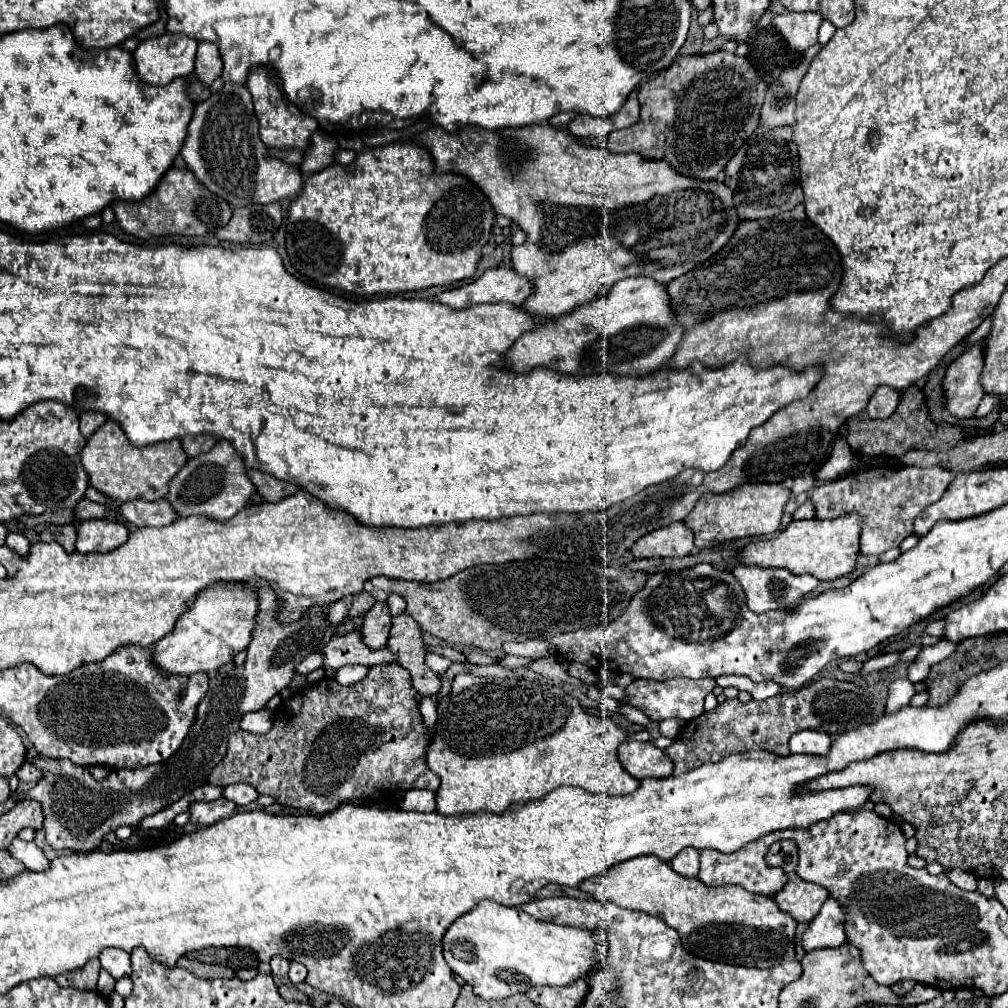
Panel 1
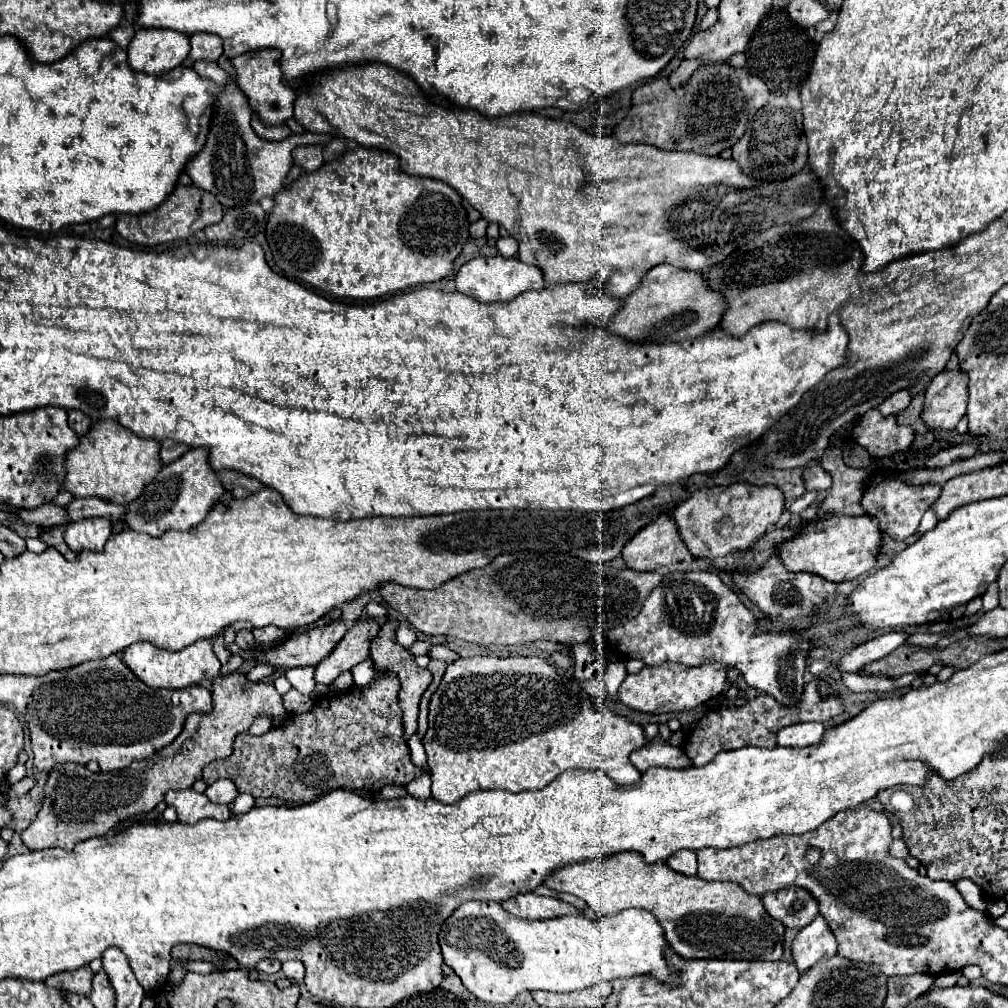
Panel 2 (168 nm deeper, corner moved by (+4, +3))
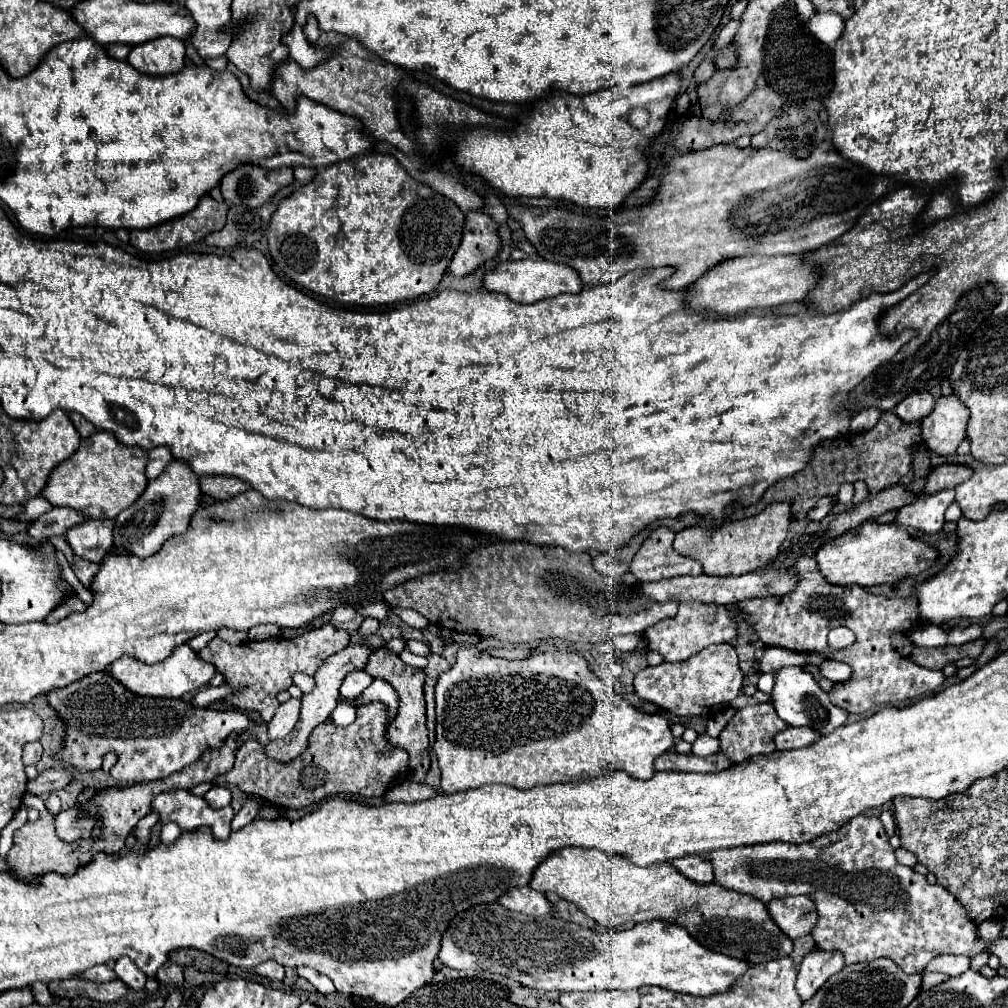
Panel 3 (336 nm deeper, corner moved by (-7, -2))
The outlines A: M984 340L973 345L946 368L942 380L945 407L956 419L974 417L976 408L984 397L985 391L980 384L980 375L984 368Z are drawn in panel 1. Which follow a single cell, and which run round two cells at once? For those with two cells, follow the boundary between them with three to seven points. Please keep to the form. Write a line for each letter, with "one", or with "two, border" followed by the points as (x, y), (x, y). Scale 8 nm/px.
A: one

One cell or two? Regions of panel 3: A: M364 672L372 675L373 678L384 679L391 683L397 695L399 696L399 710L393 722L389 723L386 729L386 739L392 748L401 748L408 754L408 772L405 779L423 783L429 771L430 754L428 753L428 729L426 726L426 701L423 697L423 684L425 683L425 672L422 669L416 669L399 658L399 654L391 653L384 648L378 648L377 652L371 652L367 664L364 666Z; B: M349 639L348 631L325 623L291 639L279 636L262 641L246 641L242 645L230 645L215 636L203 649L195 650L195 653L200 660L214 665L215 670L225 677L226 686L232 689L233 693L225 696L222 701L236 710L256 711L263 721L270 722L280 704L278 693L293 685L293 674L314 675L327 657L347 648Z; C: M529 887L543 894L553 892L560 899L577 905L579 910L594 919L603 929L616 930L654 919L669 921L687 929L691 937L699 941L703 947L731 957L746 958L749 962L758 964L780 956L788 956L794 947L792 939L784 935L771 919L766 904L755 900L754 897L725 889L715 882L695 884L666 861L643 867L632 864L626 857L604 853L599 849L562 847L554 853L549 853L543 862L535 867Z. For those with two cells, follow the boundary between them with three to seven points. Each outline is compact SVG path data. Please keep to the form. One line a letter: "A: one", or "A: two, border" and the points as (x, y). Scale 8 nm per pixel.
A: one
B: one
C: one

